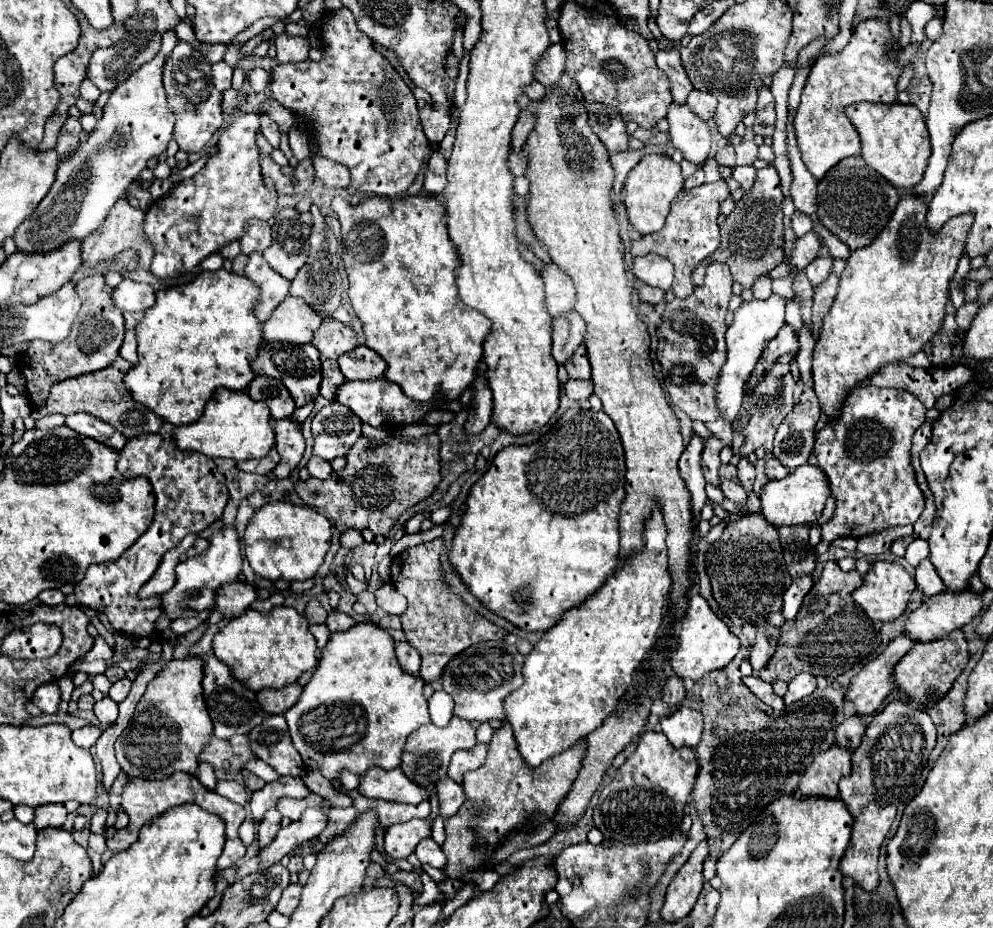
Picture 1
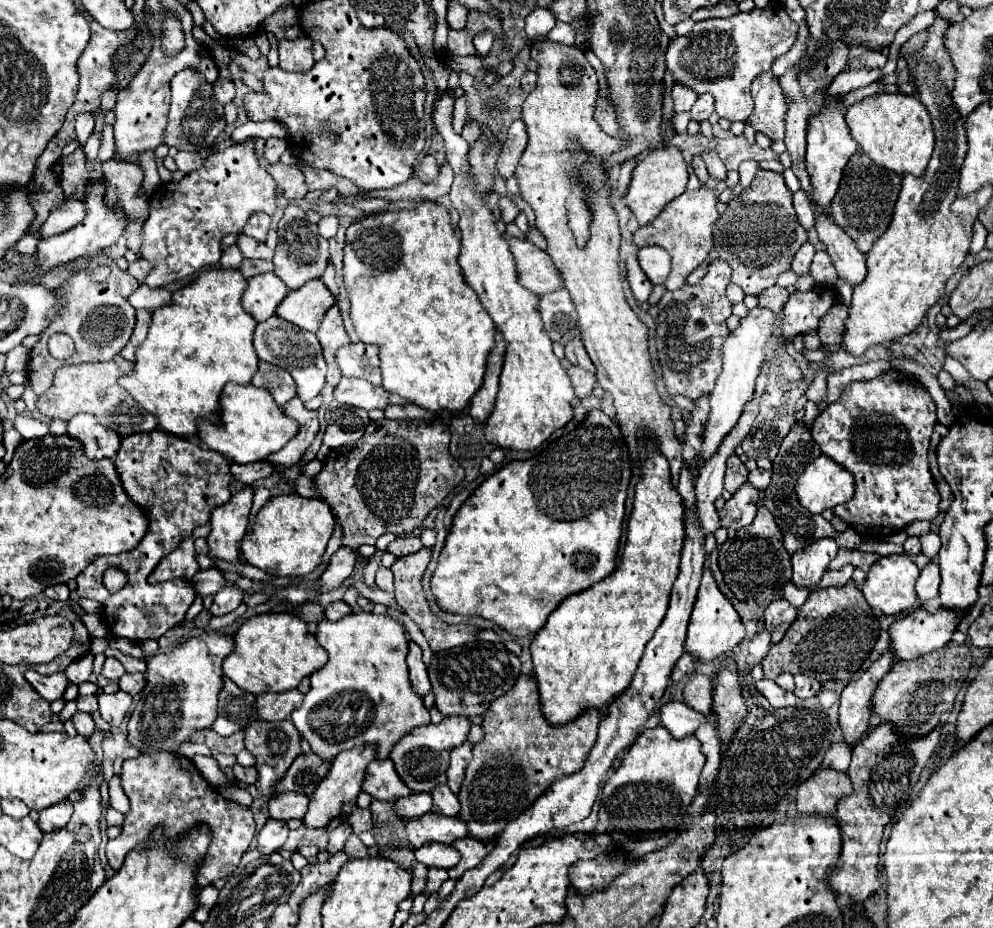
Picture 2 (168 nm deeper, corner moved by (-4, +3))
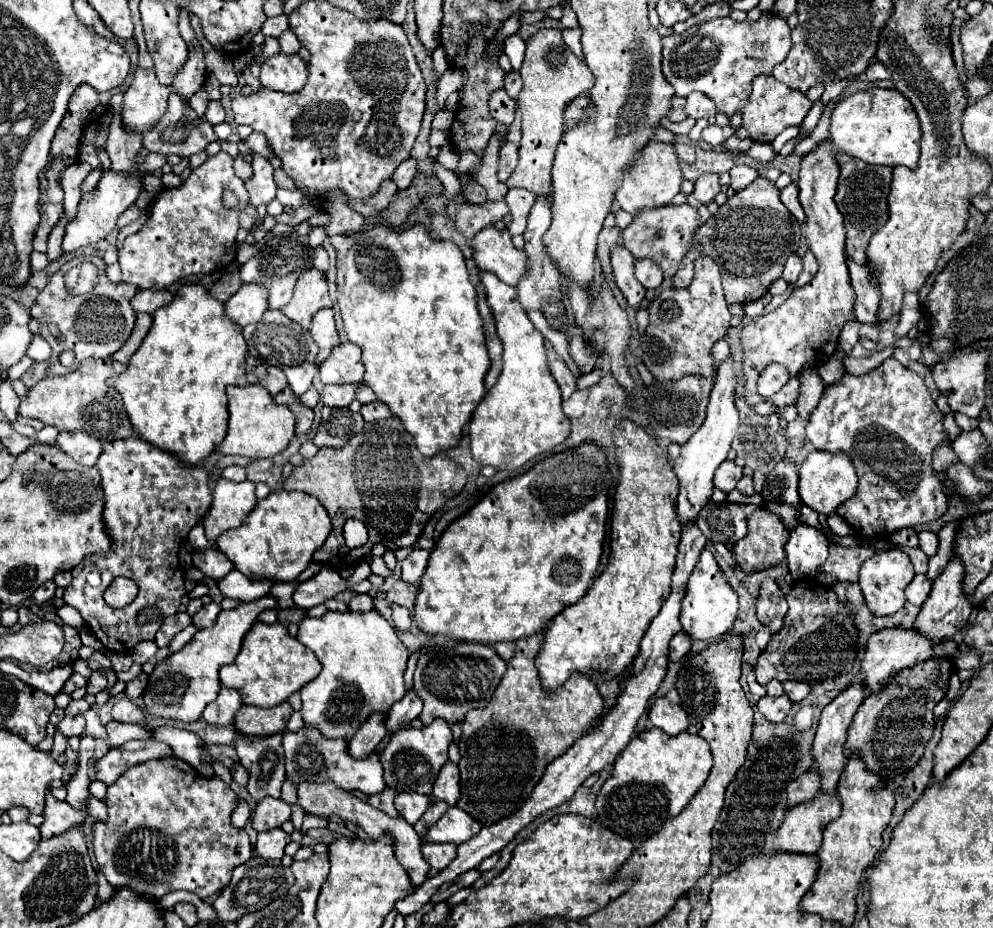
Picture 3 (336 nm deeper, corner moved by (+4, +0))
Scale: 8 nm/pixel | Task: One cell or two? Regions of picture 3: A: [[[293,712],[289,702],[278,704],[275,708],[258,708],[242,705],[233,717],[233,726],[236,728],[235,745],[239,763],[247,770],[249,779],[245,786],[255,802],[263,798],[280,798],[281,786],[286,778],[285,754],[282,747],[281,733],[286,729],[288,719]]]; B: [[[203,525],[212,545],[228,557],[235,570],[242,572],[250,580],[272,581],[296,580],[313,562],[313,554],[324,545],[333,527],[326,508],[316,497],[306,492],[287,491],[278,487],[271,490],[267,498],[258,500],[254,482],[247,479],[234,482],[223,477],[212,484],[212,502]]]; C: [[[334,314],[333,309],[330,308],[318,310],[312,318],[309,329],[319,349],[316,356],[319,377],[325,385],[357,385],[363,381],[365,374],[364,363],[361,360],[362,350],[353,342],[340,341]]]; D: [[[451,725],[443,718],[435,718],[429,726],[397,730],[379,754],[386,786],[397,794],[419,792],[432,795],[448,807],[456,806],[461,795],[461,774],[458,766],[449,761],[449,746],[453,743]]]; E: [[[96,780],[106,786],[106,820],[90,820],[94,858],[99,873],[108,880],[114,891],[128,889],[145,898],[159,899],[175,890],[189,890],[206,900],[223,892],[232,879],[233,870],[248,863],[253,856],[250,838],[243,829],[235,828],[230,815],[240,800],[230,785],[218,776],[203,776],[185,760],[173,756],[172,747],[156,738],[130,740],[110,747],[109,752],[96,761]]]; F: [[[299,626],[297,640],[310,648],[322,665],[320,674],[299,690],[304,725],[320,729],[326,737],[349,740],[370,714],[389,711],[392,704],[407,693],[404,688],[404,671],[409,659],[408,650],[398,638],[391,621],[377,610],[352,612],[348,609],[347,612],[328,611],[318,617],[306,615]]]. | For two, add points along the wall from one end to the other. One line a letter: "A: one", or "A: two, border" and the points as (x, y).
A: two, border (280, 733), (278, 732), (267, 737), (255, 736), (252, 738), (240, 733), (237, 734)
B: two, border (258, 500), (243, 520), (237, 526), (226, 529), (215, 540), (214, 545)
C: two, border (341, 342), (330, 350), (329, 354), (318, 366)
D: two, border (448, 760), (437, 773), (431, 788), (431, 794)
E: two, border (172, 756), (149, 759), (146, 762), (131, 766), (114, 783), (108, 786)
F: one

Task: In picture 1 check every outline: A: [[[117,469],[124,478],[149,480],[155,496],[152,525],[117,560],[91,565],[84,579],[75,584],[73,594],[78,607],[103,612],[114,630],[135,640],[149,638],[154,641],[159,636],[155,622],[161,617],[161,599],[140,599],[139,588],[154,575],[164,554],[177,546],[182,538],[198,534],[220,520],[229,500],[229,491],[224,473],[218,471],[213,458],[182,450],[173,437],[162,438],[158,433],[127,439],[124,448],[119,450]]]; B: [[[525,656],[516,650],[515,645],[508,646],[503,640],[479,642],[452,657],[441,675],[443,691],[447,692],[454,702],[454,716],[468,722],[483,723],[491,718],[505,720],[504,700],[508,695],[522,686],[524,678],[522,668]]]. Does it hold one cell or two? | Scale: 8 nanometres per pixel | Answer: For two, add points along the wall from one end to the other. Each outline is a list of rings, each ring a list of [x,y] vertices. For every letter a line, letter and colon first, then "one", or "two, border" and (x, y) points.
A: one
B: one

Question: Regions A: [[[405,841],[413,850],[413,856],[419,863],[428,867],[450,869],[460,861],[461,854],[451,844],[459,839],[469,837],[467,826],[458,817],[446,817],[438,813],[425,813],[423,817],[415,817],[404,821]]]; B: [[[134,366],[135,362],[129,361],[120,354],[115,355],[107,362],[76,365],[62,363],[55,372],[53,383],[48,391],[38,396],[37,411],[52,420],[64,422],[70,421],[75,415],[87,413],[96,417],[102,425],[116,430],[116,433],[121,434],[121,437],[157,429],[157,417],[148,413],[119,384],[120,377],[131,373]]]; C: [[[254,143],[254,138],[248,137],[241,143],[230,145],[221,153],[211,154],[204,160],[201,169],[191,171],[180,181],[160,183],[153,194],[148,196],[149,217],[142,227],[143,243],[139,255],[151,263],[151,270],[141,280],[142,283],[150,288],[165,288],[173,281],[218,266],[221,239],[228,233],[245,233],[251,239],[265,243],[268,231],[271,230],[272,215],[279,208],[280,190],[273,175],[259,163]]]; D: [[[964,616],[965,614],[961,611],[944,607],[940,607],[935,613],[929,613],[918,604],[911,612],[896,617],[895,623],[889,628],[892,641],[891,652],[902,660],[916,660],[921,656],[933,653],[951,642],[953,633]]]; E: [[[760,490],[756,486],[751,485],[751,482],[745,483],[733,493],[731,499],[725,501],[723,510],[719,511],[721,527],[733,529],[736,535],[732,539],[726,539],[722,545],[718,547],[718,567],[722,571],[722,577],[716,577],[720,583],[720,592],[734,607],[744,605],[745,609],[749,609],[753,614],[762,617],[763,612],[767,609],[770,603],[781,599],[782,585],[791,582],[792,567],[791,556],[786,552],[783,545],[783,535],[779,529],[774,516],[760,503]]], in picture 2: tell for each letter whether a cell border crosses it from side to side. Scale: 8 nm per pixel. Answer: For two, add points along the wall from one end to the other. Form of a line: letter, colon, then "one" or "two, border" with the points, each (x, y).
A: two, border (450, 844), (432, 841), (422, 844), (413, 850)
B: one
C: two, border (271, 215), (263, 211), (254, 212), (243, 225), (242, 232)
D: one
E: two, border (760, 503), (751, 522), (735, 530)

